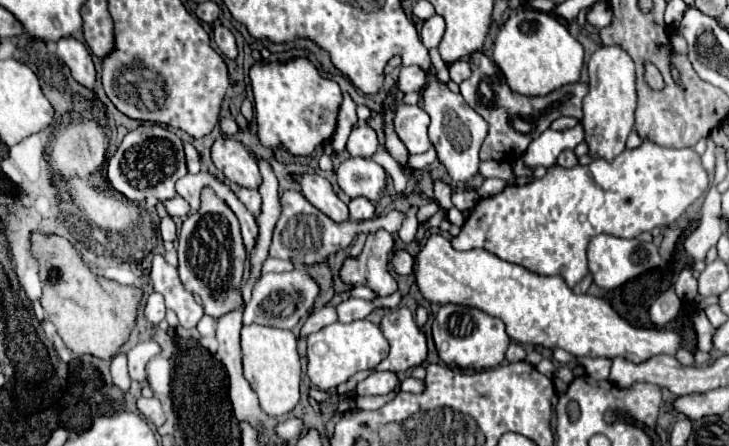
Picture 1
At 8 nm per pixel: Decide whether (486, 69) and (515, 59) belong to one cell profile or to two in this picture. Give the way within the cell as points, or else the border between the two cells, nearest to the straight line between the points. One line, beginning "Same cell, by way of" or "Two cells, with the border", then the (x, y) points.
Two cells, with the border (490, 55), (493, 63), (501, 70), (507, 87), (514, 94), (527, 97), (542, 97), (557, 91), (557, 89), (561, 89), (565, 85), (580, 82)

